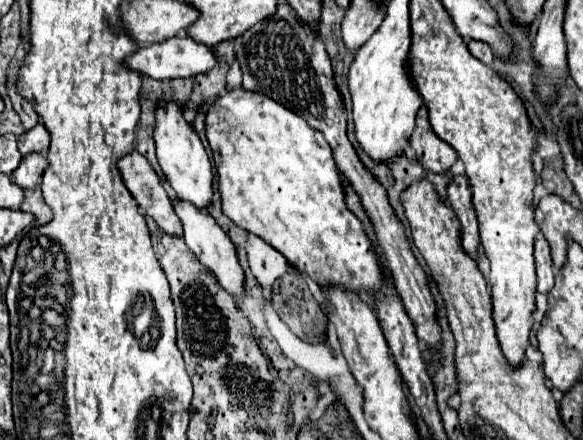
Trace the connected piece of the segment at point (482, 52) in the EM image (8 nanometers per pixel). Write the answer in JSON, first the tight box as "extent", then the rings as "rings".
{"extent":[468,40,494,66],"rings":[[[468,40],[468,50],[474,58],[478,58],[482,64],[486,66],[492,66],[494,62],[494,54],[492,54],[492,48],[488,48],[488,44],[480,42],[480,40]]]}

